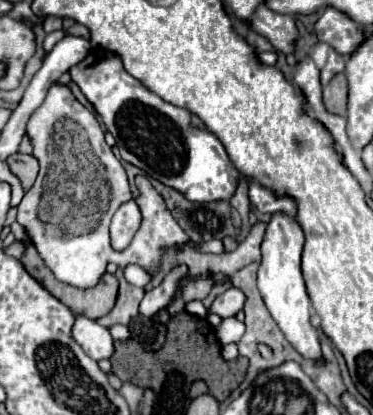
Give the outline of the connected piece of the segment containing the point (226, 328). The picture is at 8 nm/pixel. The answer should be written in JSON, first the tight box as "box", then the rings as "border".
{"box":[215,318,245,344],"border":[[[223,318],[223,322],[215,328],[217,338],[221,344],[231,344],[231,342],[239,342],[241,336],[245,334],[245,324],[241,320],[233,318]]]}

